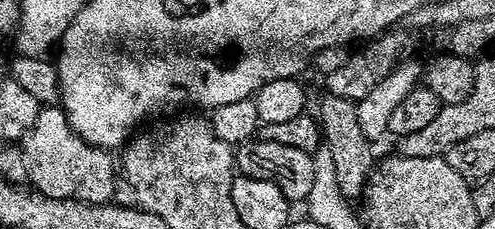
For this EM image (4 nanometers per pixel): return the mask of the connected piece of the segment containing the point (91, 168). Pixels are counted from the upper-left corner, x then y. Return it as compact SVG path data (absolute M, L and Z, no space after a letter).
M41 107L22 147L28 163L28 180L35 191L50 198L85 200L88 204L106 204L113 199L118 185L118 164L112 161L113 153L83 140L70 126L63 107Z

